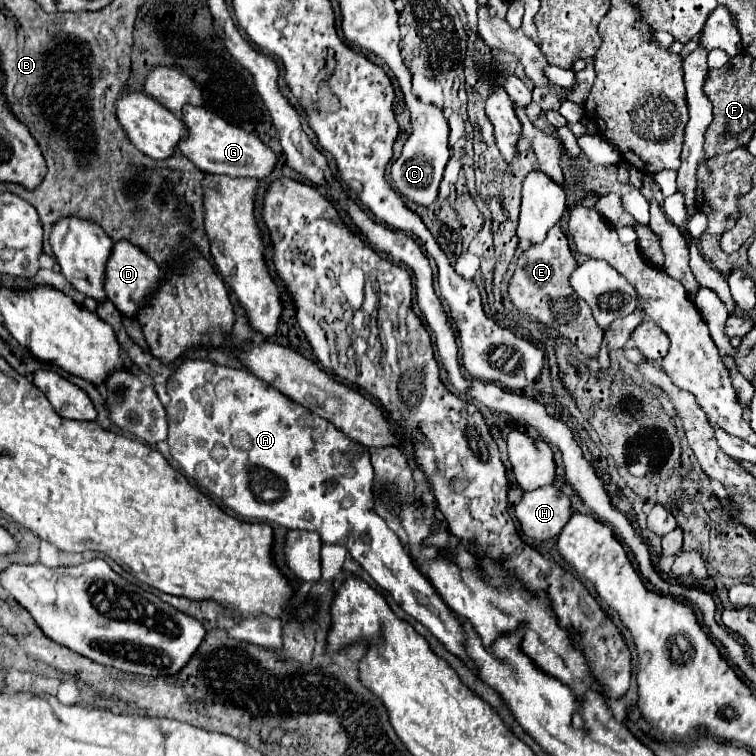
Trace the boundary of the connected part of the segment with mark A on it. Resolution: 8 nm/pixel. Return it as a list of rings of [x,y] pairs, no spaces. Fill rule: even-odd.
[[[186,360],[168,382],[168,446],[174,460],[198,486],[210,490],[228,508],[244,518],[274,522],[286,528],[318,532],[326,544],[342,544],[370,578],[392,594],[396,604],[414,620],[424,624],[448,652],[460,658],[474,674],[476,664],[466,654],[466,634],[460,620],[442,602],[432,584],[418,574],[400,538],[374,514],[372,478],[368,448],[346,438],[336,426],[318,414],[296,404],[274,386],[262,382],[246,370],[232,370],[206,360]]]

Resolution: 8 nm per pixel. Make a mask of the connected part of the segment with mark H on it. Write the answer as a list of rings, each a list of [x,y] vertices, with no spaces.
[[[554,484],[526,492],[516,506],[522,532],[534,540],[550,540],[562,532],[572,516],[570,498]]]

